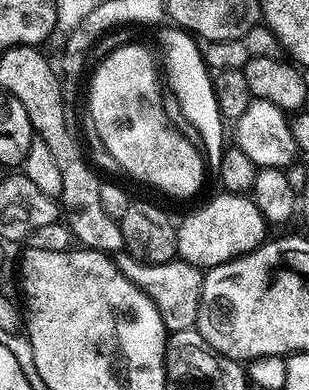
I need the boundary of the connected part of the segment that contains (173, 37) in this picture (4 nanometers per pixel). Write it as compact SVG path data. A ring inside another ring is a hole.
M176 25L163 26L157 30L156 41L160 49L158 59L165 86L176 102L184 120L194 126L199 135L199 146L205 155L207 166L212 169L219 168L221 155L224 154L224 118L214 96L212 75L204 62L203 50L197 38Z

